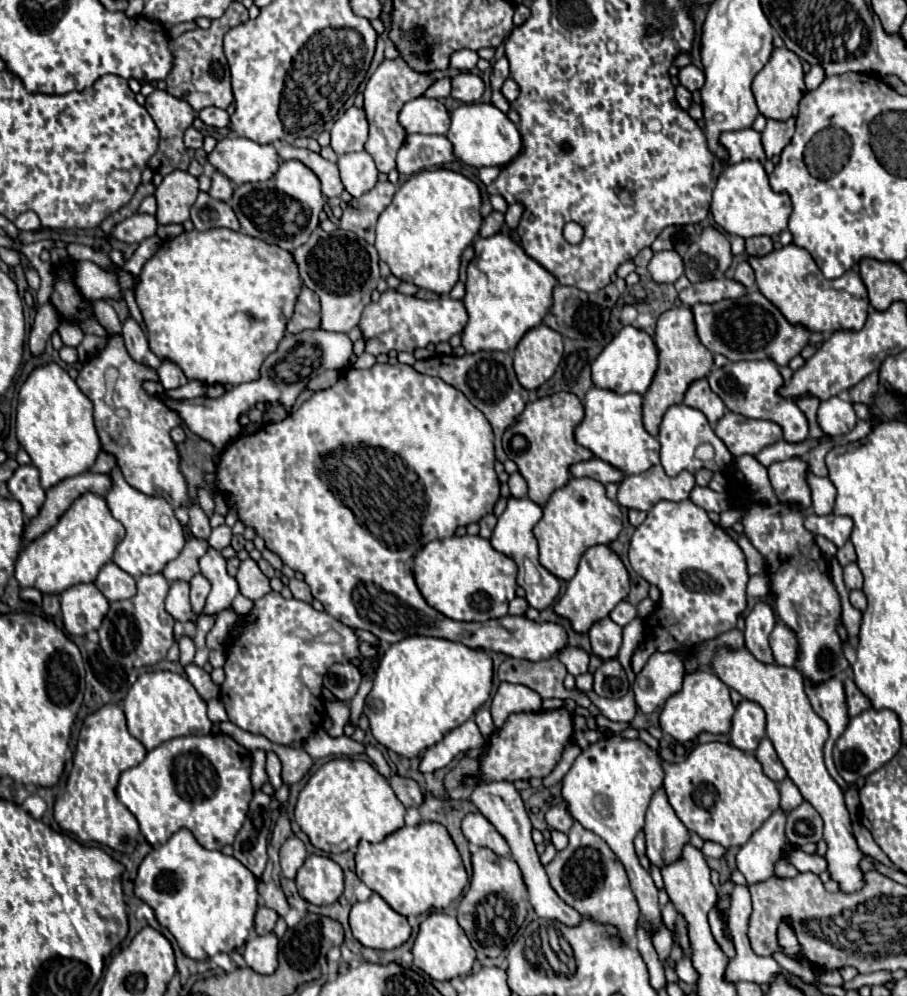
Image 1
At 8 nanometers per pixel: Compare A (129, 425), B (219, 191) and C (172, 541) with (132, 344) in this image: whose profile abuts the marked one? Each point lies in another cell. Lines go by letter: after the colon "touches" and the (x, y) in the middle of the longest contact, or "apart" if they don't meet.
A: touches (132, 357)
B: apart
C: apart

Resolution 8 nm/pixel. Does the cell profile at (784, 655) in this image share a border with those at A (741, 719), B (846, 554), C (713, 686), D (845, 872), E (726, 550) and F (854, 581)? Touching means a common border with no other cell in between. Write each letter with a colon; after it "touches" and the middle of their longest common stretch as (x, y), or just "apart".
A: apart
B: apart
C: apart
D: touches (785, 665)
E: apart
F: apart

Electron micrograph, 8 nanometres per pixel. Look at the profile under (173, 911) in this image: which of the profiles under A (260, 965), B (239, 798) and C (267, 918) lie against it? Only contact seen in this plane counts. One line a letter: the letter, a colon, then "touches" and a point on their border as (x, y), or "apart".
A: touches (246, 941)
B: touches (193, 837)
C: touches (254, 917)

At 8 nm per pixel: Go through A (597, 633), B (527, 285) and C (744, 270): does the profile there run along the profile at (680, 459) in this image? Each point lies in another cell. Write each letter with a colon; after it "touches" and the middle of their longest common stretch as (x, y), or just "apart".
A: apart
B: apart
C: apart

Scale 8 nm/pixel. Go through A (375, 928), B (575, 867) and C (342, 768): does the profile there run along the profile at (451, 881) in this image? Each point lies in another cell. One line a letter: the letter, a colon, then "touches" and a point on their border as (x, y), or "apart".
A: touches (391, 907)
B: apart
C: touches (378, 841)

